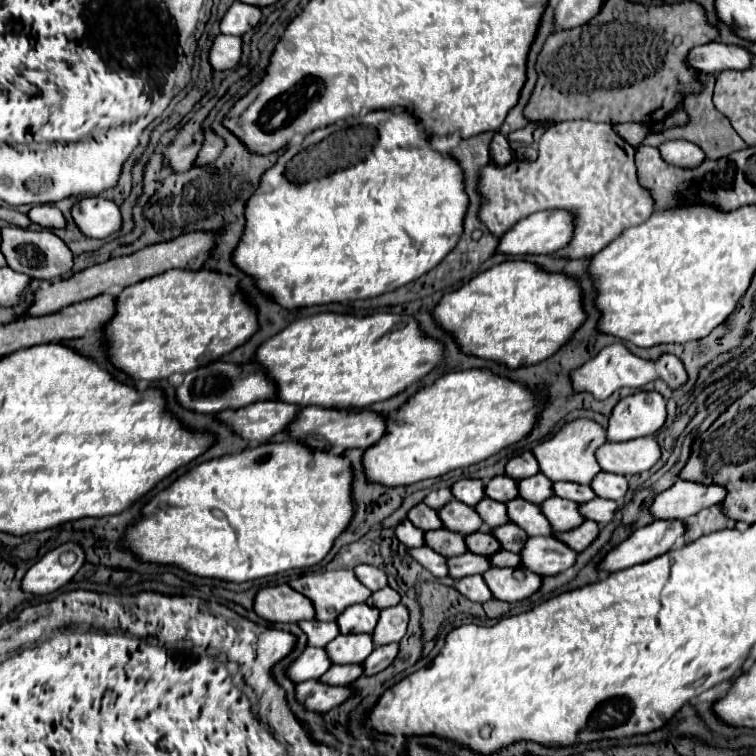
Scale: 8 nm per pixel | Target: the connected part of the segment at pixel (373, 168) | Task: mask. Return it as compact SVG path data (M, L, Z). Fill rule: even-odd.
M377 110L319 128L301 144L287 144L277 164L263 174L255 196L247 200L243 240L231 262L287 310L375 298L435 268L457 244L465 210L467 194L457 160L429 148L427 136L407 110L399 114Z

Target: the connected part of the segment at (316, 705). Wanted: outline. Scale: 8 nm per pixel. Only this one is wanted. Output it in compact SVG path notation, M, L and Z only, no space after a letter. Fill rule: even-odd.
M307 680L295 686L295 698L301 702L307 710L325 714L333 706L347 700L351 690L347 686L327 686L317 680Z

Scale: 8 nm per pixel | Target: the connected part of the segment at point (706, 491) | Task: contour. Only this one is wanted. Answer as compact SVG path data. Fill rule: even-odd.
M677 480L669 490L655 496L649 514L655 520L685 520L695 512L715 506L725 498L725 488L713 484L703 486L695 482Z

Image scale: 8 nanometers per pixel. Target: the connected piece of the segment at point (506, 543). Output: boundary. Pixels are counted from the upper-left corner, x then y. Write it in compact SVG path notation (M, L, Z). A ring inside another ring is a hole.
M507 522L507 524L499 526L499 528L491 528L487 532L493 534L499 540L501 548L509 550L509 552L519 552L523 548L525 540L527 540L527 534L519 526L511 524L511 522Z

